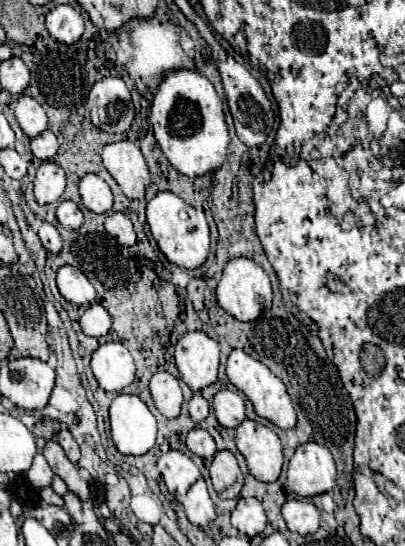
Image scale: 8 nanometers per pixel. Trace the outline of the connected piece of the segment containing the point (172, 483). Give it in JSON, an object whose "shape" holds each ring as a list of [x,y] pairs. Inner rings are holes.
{"shape":[[[168,451],[158,459],[158,469],[162,473],[162,481],[166,489],[182,501],[186,491],[200,479],[198,467],[192,459],[180,451]]]}

